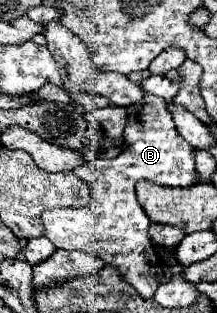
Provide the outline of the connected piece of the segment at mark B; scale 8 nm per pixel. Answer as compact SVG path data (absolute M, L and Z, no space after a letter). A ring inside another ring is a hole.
M145 93L143 101L127 107L129 123L125 127L125 145L119 157L107 161L87 161L75 169L75 175L89 183L91 201L77 211L49 209L41 213L43 235L51 239L57 249L85 251L93 257L103 259L119 269L121 277L131 283L141 297L151 297L159 287L157 269L161 259L153 247L149 233L150 219L135 197L135 185L139 179L163 183L171 187L189 187L197 179L193 147L173 127L169 111L165 111L165 99Z

